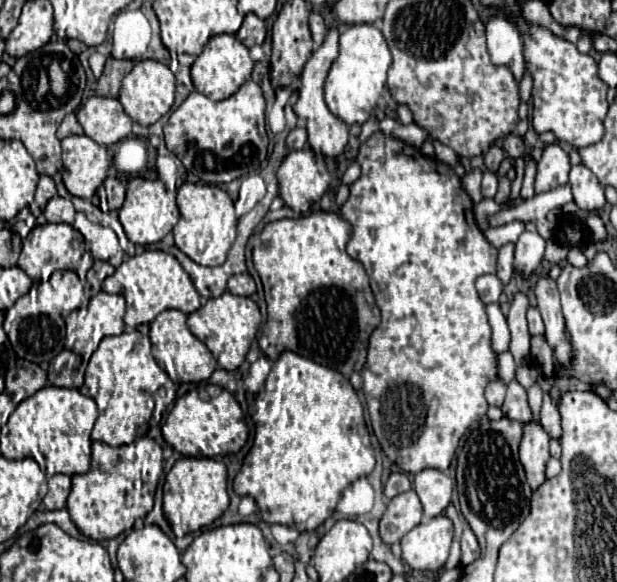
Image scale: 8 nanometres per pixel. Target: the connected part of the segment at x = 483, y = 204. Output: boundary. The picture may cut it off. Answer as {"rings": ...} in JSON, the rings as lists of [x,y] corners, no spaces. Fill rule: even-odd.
{"rings":[[[481,200],[477,206],[475,206],[475,218],[479,222],[479,226],[485,230],[487,228],[487,216],[499,212],[503,206],[497,204],[495,200]]]}

